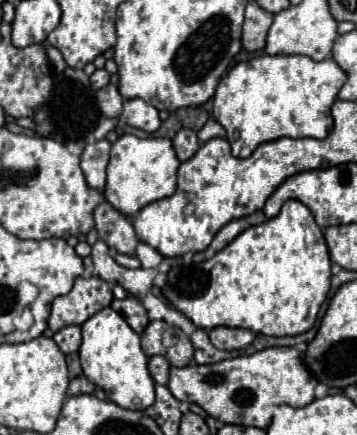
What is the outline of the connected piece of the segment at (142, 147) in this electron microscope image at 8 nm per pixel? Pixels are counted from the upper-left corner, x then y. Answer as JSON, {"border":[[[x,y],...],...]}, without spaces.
{"border":[[[124,134],[112,144],[110,162],[106,168],[106,186],[104,200],[112,204],[120,214],[134,216],[146,204],[168,198],[176,190],[176,172],[178,158],[172,150],[172,142],[166,138],[136,138],[132,134]]]}

